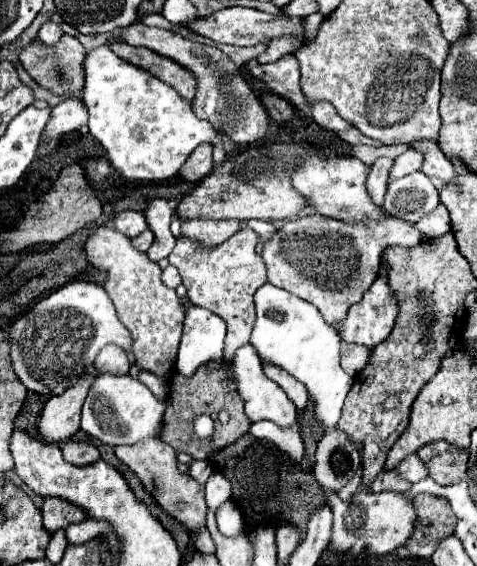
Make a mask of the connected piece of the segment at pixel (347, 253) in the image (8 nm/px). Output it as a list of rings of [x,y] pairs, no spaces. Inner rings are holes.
[[[308,215],[288,221],[264,243],[262,259],[268,267],[268,283],[282,287],[300,299],[312,303],[332,327],[346,319],[348,309],[358,303],[378,275],[380,255],[390,245],[414,247],[422,235],[400,219],[380,223],[338,223],[322,215]]]

